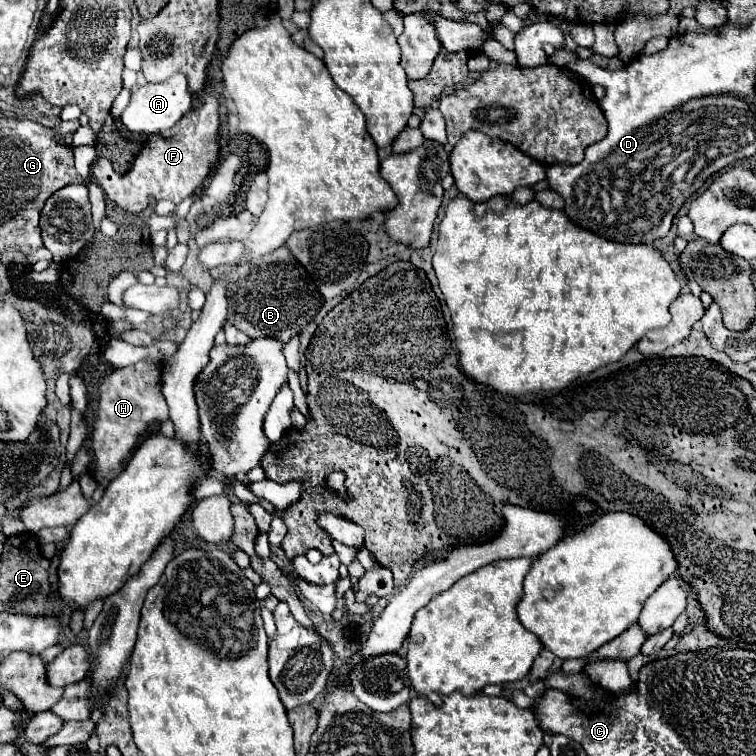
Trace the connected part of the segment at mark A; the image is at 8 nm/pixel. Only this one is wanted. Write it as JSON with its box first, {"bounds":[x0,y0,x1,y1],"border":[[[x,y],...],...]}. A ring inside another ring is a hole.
{"bounds":[121,73,191,135],"border":[[[177,73],[169,77],[165,83],[145,83],[137,87],[131,93],[131,101],[121,115],[121,121],[131,133],[149,135],[149,133],[159,133],[173,127],[189,109],[191,109],[191,95],[187,91],[187,79],[185,75]]]}

